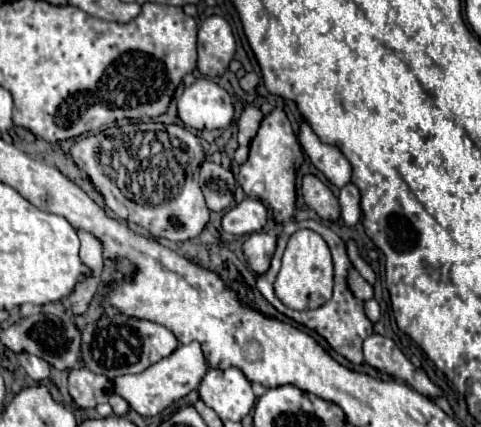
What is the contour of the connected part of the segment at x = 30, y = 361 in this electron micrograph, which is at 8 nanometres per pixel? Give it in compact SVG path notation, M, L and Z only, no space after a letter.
M20 353L18 361L34 381L42 381L42 379L50 377L50 365L44 359L40 359L32 353Z

